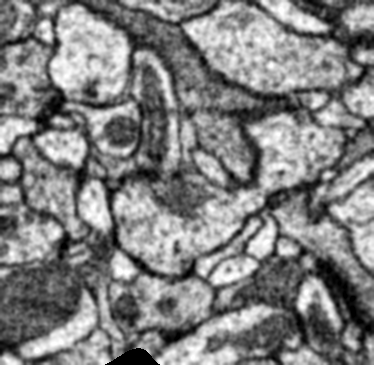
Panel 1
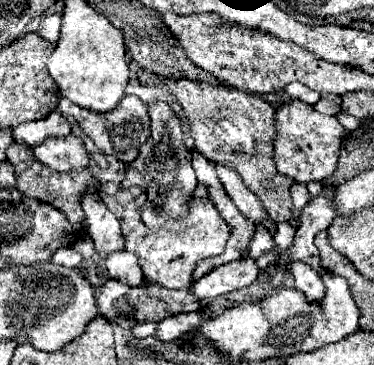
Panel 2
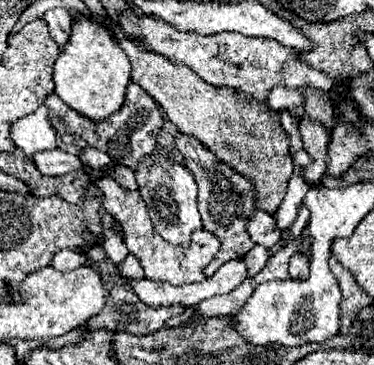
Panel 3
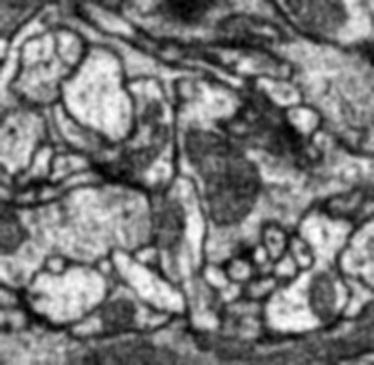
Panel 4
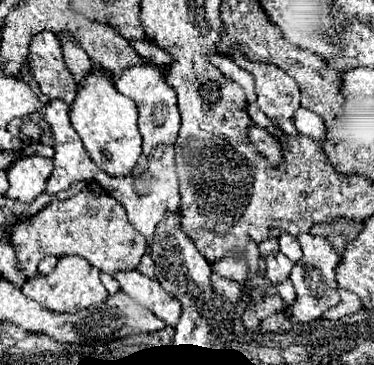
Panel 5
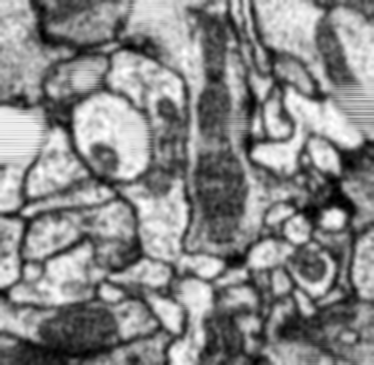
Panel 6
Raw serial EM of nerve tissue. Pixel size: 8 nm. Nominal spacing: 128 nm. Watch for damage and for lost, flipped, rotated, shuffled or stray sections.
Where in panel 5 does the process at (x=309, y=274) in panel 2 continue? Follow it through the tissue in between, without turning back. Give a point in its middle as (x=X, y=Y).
(x=290, y=247)

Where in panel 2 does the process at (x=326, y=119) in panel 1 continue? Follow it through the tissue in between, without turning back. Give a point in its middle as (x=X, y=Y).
(x=329, y=104)

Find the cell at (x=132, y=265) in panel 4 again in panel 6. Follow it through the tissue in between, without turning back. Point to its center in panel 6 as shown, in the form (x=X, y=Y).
(x=168, y=311)

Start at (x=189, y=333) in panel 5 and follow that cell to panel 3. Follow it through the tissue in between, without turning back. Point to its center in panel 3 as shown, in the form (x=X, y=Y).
(x=171, y=202)

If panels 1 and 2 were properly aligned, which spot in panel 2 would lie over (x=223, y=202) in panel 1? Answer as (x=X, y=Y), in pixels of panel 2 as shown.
(x=225, y=195)

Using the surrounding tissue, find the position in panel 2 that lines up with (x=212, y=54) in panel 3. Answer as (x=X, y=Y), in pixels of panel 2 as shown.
(x=212, y=49)

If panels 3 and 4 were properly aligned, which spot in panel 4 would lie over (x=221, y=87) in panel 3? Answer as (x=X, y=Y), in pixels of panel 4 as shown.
(x=219, y=81)

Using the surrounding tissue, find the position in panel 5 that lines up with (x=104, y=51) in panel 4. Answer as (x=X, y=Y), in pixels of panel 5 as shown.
(x=103, y=44)

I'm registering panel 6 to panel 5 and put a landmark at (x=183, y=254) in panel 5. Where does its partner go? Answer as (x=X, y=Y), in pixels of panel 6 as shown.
(x=185, y=259)

